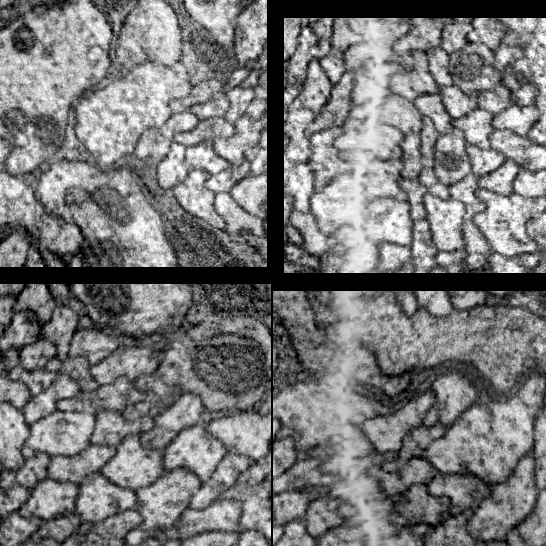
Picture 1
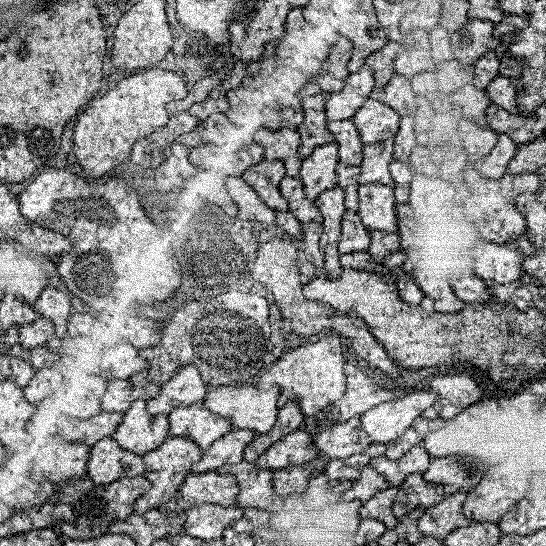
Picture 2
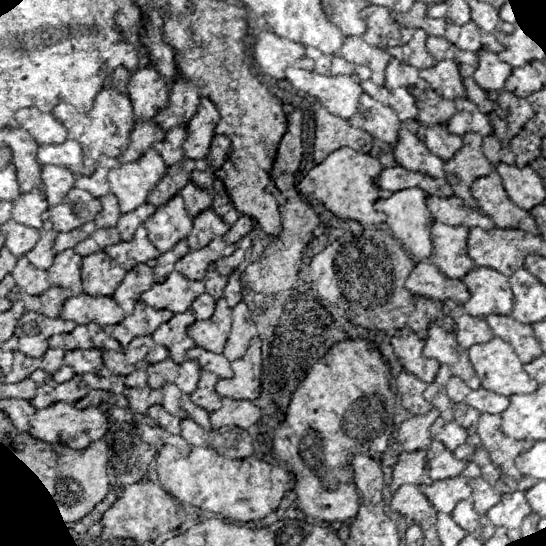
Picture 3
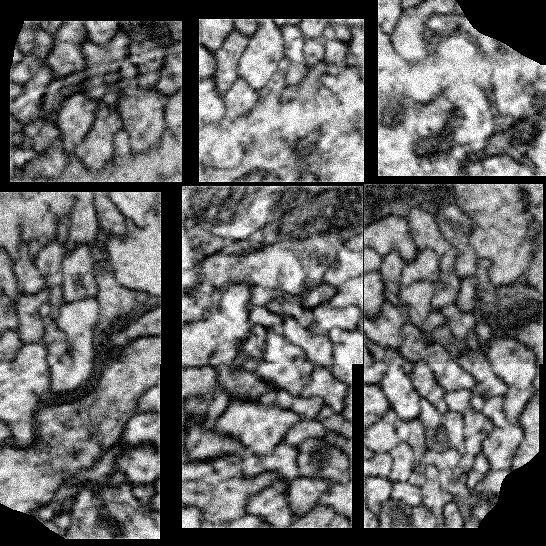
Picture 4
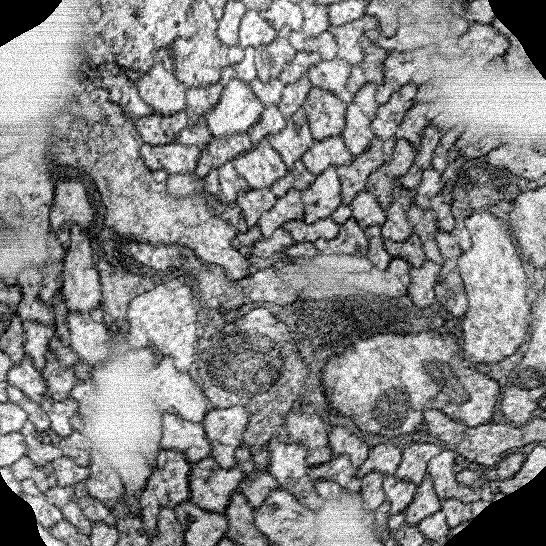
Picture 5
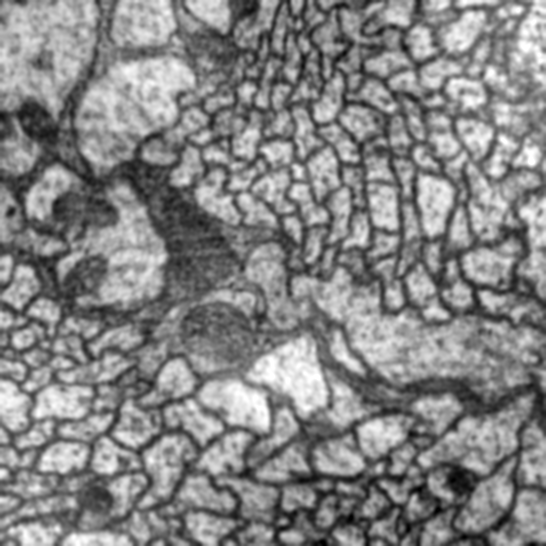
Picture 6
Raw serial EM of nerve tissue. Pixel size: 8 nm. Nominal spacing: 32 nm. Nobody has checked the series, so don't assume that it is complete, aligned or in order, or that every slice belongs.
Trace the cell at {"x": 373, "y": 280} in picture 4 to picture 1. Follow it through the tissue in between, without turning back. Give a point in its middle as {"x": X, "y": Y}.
{"x": 253, "y": 192}

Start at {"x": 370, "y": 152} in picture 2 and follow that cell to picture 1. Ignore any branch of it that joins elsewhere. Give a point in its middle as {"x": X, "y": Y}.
{"x": 384, "y": 185}

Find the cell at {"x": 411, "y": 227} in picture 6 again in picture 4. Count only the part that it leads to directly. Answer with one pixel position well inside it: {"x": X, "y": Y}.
{"x": 238, "y": 384}

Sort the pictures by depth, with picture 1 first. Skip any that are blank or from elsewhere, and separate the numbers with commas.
1, 4, 3, 2, 5, 6

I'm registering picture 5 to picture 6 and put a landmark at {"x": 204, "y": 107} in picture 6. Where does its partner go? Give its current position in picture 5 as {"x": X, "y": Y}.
{"x": 449, "y": 228}

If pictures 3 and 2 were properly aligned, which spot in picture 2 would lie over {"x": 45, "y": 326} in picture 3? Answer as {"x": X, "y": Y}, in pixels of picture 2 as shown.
{"x": 364, "y": 47}

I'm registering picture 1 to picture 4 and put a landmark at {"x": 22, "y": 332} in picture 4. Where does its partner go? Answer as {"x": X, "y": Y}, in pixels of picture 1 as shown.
{"x": 423, "y": 478}

